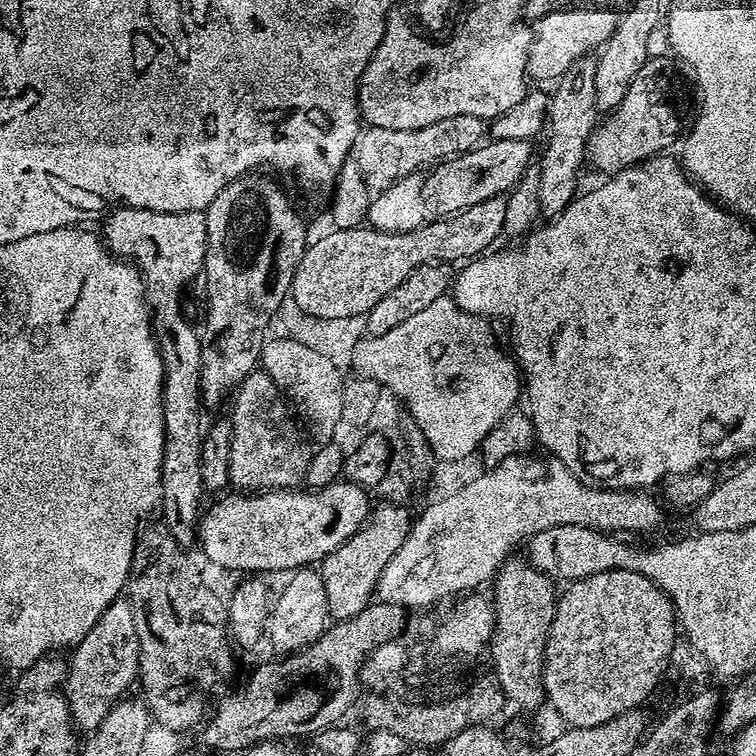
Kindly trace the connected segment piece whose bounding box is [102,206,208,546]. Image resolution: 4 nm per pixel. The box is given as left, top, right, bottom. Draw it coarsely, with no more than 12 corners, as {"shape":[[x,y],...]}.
{"shape":[[109,211],[102,239],[144,277],[164,363],[158,512],[195,545],[206,421],[200,332],[203,212]]}

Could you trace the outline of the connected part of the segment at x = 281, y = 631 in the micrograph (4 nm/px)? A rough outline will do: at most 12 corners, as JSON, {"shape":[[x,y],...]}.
{"shape":[[297,569],[273,603],[277,655],[312,645],[331,612],[317,569]]}

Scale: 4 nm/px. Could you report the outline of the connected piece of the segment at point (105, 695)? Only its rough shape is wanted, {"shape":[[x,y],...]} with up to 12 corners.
{"shape":[[117,598],[71,649],[73,725],[91,734],[140,674],[132,603]]}

